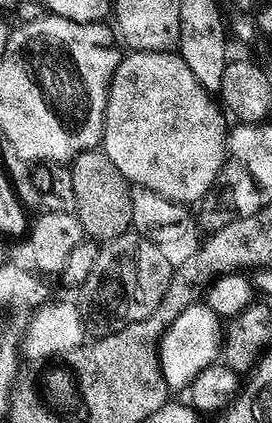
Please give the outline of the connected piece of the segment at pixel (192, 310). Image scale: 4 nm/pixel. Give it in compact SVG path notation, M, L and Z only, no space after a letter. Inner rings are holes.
M195 304L184 308L176 320L164 332L162 342L158 346L158 359L162 375L167 387L171 391L185 391L204 368L208 368L214 362L219 361L220 355L224 350L224 322L218 317L212 308L205 304Z

